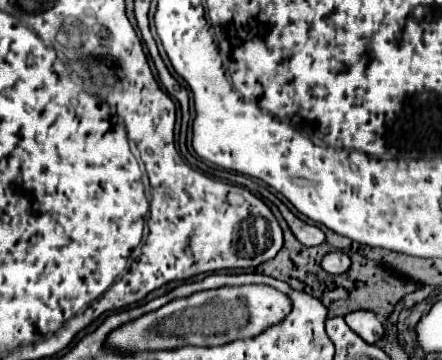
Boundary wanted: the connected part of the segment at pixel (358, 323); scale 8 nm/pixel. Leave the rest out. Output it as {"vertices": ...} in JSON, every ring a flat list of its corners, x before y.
{"vertices":[[352,311,344,319,366,343,376,343,384,335,384,325,376,315,372,315,372,311]]}

